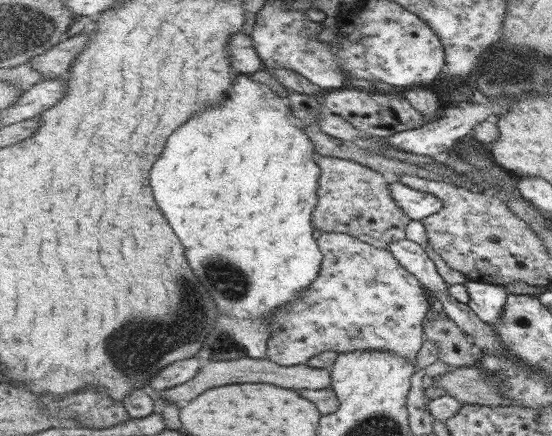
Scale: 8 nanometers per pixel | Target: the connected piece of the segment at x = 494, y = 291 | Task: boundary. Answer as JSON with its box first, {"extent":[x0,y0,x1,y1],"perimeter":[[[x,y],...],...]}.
{"extent":[463,279,508,327],"perimeter":[[[469,279],[463,284],[468,293],[466,305],[482,322],[492,327],[502,312],[503,304],[508,296],[507,290],[500,285]]]}

